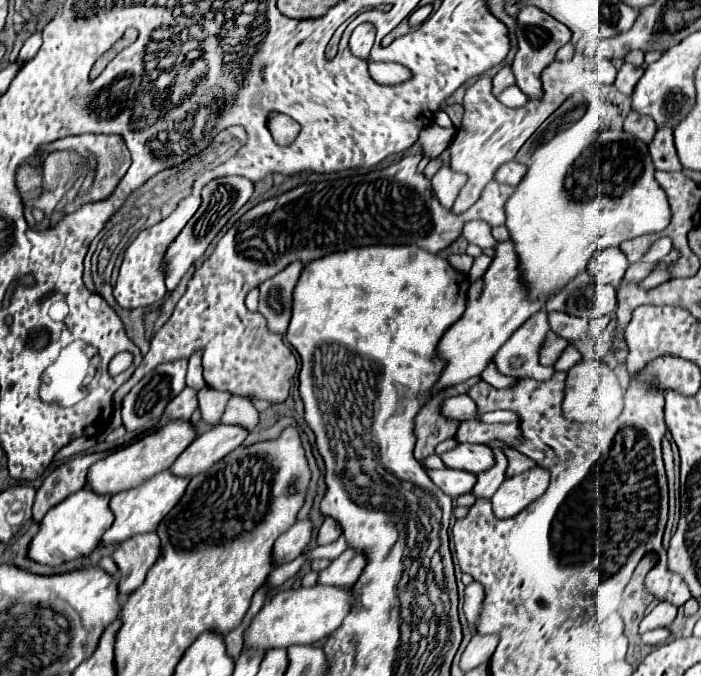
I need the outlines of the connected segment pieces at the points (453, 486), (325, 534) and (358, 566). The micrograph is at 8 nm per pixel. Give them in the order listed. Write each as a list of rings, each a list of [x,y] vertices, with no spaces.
[[[444,467],[444,469],[426,469],[426,473],[432,479],[432,483],[438,485],[450,497],[470,493],[474,483],[476,483],[476,475],[468,473],[468,471],[458,471],[458,469]]]
[[[326,517],[322,527],[320,527],[320,531],[318,531],[318,539],[316,541],[318,541],[318,545],[328,545],[328,543],[336,541],[340,535],[342,535],[342,531],[340,531],[338,523],[334,523],[330,517]]]
[[[346,549],[338,559],[334,559],[324,571],[318,573],[318,585],[336,585],[336,587],[352,587],[360,577],[366,561],[362,553],[354,549]]]

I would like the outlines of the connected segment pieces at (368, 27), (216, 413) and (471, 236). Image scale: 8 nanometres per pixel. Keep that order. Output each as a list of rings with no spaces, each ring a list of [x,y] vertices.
[[[362,23],[357,26],[349,40],[352,54],[367,59],[375,40],[375,34],[375,27],[371,23]]]
[[[210,387],[200,389],[198,391],[198,401],[200,401],[202,421],[208,423],[208,425],[218,425],[220,415],[223,414],[230,397],[230,393],[214,391]]]
[[[468,221],[464,225],[464,231],[462,235],[470,241],[470,243],[476,243],[478,247],[486,249],[486,247],[494,247],[496,245],[496,239],[492,237],[490,233],[490,225],[486,221]]]

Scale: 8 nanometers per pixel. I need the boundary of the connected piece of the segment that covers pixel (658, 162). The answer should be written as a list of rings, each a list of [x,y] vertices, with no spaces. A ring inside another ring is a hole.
[[[664,127],[658,129],[652,143],[648,145],[652,161],[656,165],[656,169],[662,171],[682,171],[682,163],[676,155],[676,147],[674,147],[674,139],[672,139],[672,129]]]

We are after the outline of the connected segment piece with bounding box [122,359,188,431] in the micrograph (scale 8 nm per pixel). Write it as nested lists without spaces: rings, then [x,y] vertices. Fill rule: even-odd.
[[[180,359],[174,363],[162,363],[160,367],[150,371],[138,385],[132,387],[132,391],[124,397],[124,403],[122,403],[122,421],[124,421],[126,431],[136,431],[162,417],[166,405],[186,387],[184,383],[186,363],[188,363],[186,359]]]

